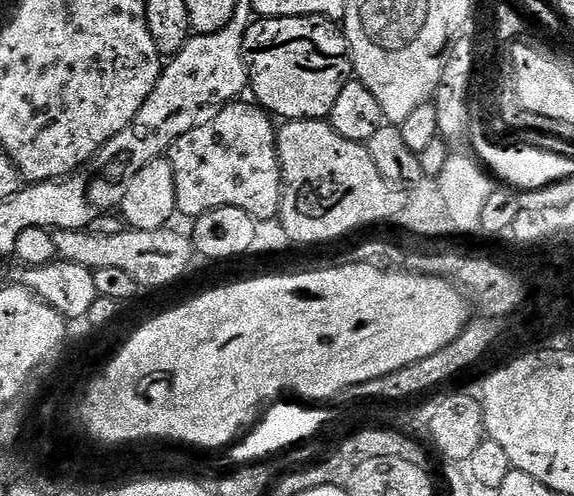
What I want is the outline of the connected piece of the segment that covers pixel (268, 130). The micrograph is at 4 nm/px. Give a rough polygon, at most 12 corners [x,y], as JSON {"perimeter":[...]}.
{"perimeter":[[224,104],[169,153],[177,209],[279,214],[277,124]]}

